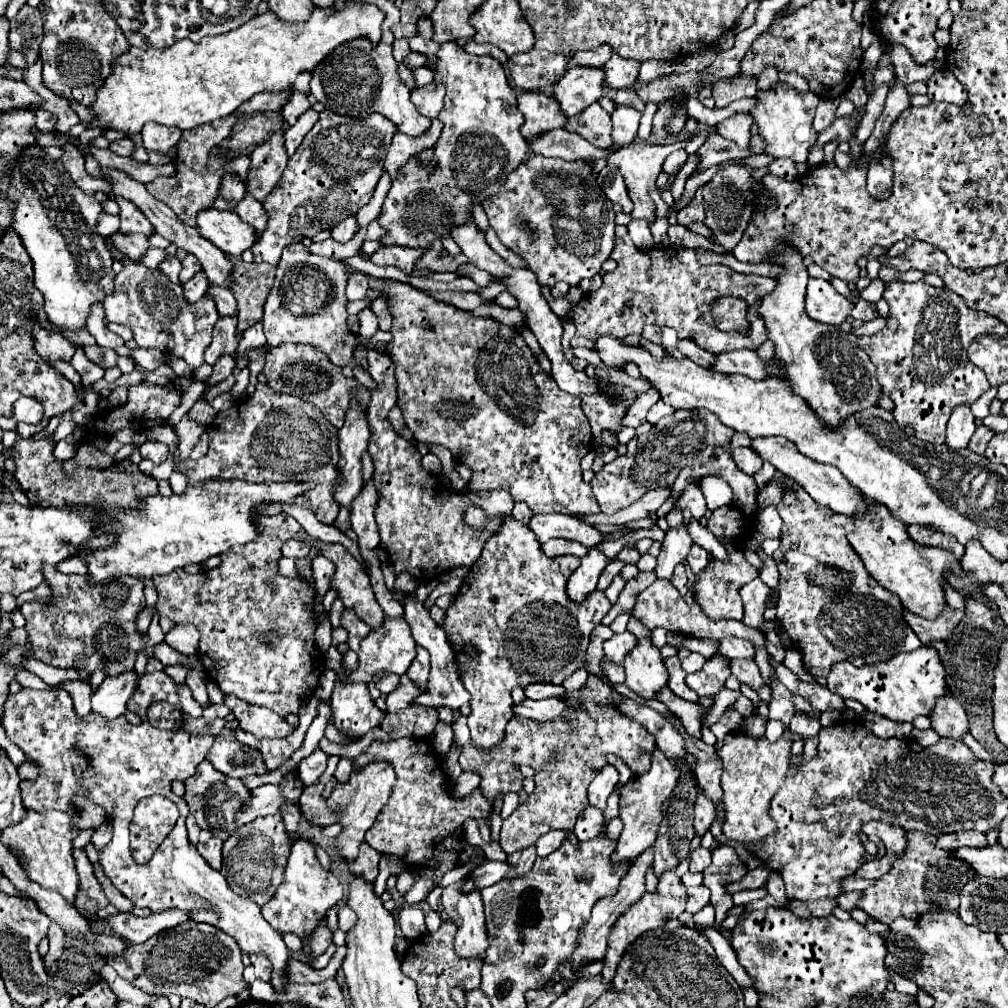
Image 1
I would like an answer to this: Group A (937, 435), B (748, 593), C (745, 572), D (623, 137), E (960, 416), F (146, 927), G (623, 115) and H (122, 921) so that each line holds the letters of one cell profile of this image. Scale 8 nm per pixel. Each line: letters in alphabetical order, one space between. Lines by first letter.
A
B
C
D G
E
F H

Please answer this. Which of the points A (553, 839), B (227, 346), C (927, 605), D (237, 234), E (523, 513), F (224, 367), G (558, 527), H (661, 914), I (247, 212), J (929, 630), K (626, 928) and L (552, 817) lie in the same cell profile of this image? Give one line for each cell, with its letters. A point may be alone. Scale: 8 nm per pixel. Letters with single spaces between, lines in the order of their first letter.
A
B
C
D
E
F
G
H K
I
J
L

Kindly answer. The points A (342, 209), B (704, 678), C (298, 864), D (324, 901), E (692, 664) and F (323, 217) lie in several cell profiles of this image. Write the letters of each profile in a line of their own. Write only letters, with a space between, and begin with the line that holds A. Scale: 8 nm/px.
A F
B
C D
E

